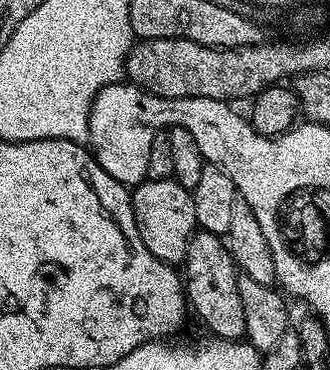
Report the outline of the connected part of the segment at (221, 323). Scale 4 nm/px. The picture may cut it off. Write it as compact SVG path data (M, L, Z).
M198 231L187 247L183 262L183 284L187 305L197 312L197 317L210 330L212 336L222 341L238 342L245 337L243 299L239 299L237 278L239 270L228 244L218 234Z

